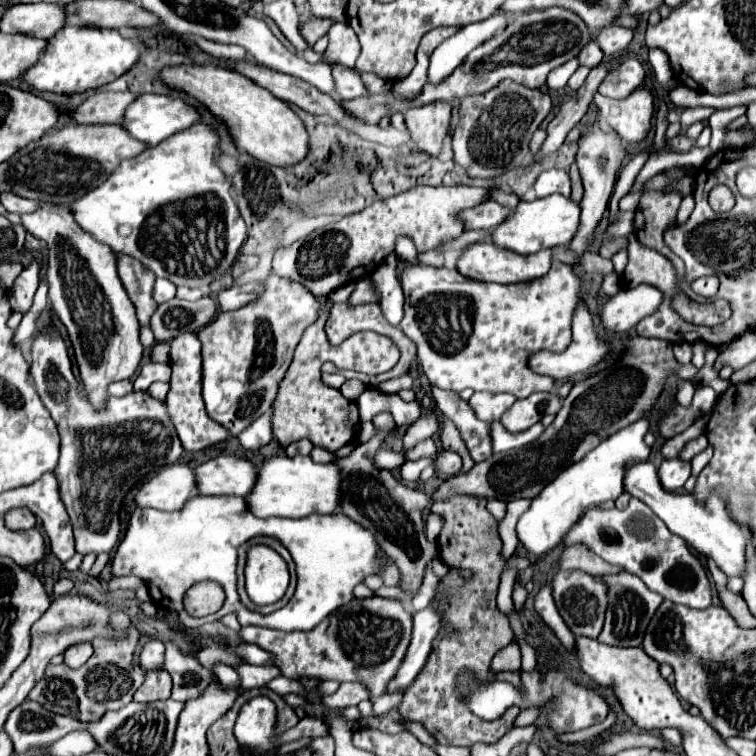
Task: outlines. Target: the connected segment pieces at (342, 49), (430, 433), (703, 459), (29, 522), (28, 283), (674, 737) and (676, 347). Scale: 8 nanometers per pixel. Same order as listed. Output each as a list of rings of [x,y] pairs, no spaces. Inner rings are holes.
[[[337,22],[329,28],[327,32],[329,38],[329,46],[325,50],[325,58],[329,62],[345,62],[349,66],[355,64],[357,56],[359,56],[359,40],[355,36],[355,32],[351,30],[351,26],[347,22]],[[351,40],[351,44],[349,44]]]
[[[423,412],[421,418],[411,424],[411,428],[403,436],[403,450],[413,448],[423,438],[433,438],[439,432],[439,418],[435,412]]]
[[[707,448],[707,450],[703,450],[701,454],[693,456],[693,458],[691,458],[691,474],[697,476],[697,474],[707,466],[707,462],[711,460],[711,456],[713,456],[713,450],[711,450],[711,448]]]
[[[15,508],[15,510],[9,510],[5,516],[3,516],[5,524],[9,530],[31,530],[35,528],[37,524],[37,518],[27,510],[27,508]]]
[[[33,262],[21,272],[21,276],[15,280],[11,292],[9,292],[9,302],[13,310],[21,310],[23,314],[31,308],[33,296],[39,286],[39,262]]]
[[[665,728],[661,730],[661,738],[669,744],[669,746],[681,746],[681,732],[675,730],[675,728]]]
[[[673,344],[673,354],[679,364],[689,364],[689,360],[691,360],[689,344]]]

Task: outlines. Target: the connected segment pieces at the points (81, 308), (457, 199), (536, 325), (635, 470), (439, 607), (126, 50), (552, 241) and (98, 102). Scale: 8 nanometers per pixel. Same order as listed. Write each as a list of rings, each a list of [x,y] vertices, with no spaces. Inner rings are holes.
[[[43,204],[41,210],[23,216],[23,226],[47,244],[51,308],[69,332],[87,400],[97,410],[103,410],[109,398],[107,386],[131,378],[143,356],[135,306],[119,280],[117,256],[107,244],[97,242],[89,232],[85,232],[63,206]]]
[[[415,186],[387,200],[377,200],[363,212],[329,222],[329,226],[313,230],[307,238],[277,250],[273,258],[273,272],[301,282],[311,288],[317,298],[323,298],[351,280],[355,282],[359,278],[367,278],[379,266],[383,256],[395,250],[395,238],[401,234],[411,236],[419,252],[441,246],[445,238],[459,238],[463,234],[463,224],[455,220],[457,214],[463,208],[485,202],[487,192],[487,188],[469,186]]]
[[[553,262],[551,270],[537,280],[521,284],[491,284],[475,282],[455,268],[433,268],[425,264],[405,264],[399,282],[405,294],[405,314],[399,328],[415,342],[419,364],[431,384],[461,392],[465,388],[483,392],[511,392],[517,398],[527,398],[533,392],[549,392],[553,380],[531,372],[527,358],[537,350],[561,352],[571,342],[571,316],[575,304],[583,296],[583,280],[579,280],[571,268],[563,262]]]
[[[639,462],[633,464],[631,468],[627,468],[625,472],[625,490],[639,498],[641,502],[645,502],[665,524],[667,528],[681,536],[689,546],[693,546],[697,552],[713,558],[717,562],[717,566],[729,576],[745,576],[745,544],[747,538],[743,538],[743,530],[731,522],[731,518],[727,516],[725,504],[723,500],[719,500],[719,496],[711,496],[711,500],[707,502],[697,502],[691,494],[687,492],[667,492],[663,490],[663,486],[659,484],[655,466],[651,462]]]
[[[453,496],[445,502],[435,502],[431,506],[431,512],[443,516],[443,522],[445,522],[437,538],[437,546],[439,546],[439,558],[449,566],[449,572],[435,588],[431,606],[441,616],[441,622],[463,622],[463,630],[457,630],[449,624],[447,636],[441,640],[435,640],[431,656],[427,658],[427,664],[413,680],[413,684],[403,690],[403,700],[399,704],[399,714],[405,720],[421,724],[437,742],[453,744],[453,746],[469,746],[477,742],[495,744],[505,732],[509,732],[515,726],[515,718],[521,712],[519,706],[511,706],[499,720],[487,722],[471,714],[453,694],[453,684],[457,676],[455,672],[459,670],[473,672],[475,681],[478,683],[505,681],[523,690],[519,670],[493,674],[489,668],[497,650],[511,644],[515,636],[513,636],[513,630],[509,628],[507,616],[499,612],[495,602],[499,578],[505,568],[505,558],[501,556],[503,542],[497,534],[497,522],[487,512],[485,504],[487,504],[487,498]],[[461,570],[469,570],[471,576],[463,578],[459,574]],[[439,592],[445,594],[445,602],[437,600]]]
[[[65,26],[53,38],[47,40],[47,52],[39,56],[39,64],[33,64],[23,72],[21,80],[39,92],[73,94],[89,88],[103,86],[125,74],[139,60],[139,40],[125,40],[117,30],[103,28],[71,28]]]
[[[551,194],[545,198],[537,198],[533,202],[519,202],[515,210],[499,224],[497,228],[491,230],[489,240],[497,248],[507,248],[517,254],[535,254],[543,248],[553,248],[561,244],[569,244],[571,238],[577,232],[579,226],[579,204],[575,204],[571,198]]]
[[[95,92],[71,110],[71,118],[77,124],[119,124],[125,108],[135,98],[133,92]]]

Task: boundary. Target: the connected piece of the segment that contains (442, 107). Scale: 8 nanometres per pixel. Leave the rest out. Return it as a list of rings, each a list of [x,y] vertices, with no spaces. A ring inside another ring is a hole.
[[[437,100],[435,104],[409,108],[403,116],[415,148],[429,156],[439,156],[449,130],[451,104]]]

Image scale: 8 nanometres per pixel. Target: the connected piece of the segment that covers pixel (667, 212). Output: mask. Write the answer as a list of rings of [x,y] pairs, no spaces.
[[[649,192],[641,198],[641,204],[635,214],[635,236],[637,240],[657,252],[669,254],[669,248],[663,242],[663,232],[675,224],[675,216],[681,204],[677,192]]]

